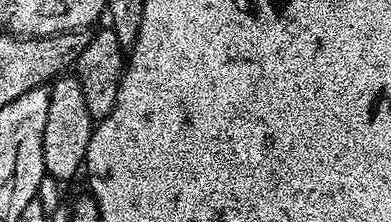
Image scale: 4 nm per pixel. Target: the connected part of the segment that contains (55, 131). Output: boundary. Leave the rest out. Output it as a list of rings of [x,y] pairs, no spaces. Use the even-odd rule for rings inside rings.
[[[63,73],[50,84],[49,117],[45,117],[45,137],[43,138],[43,170],[48,176],[60,181],[80,174],[87,158],[89,141],[93,130],[93,120],[89,105],[85,105],[78,78],[71,73]]]

